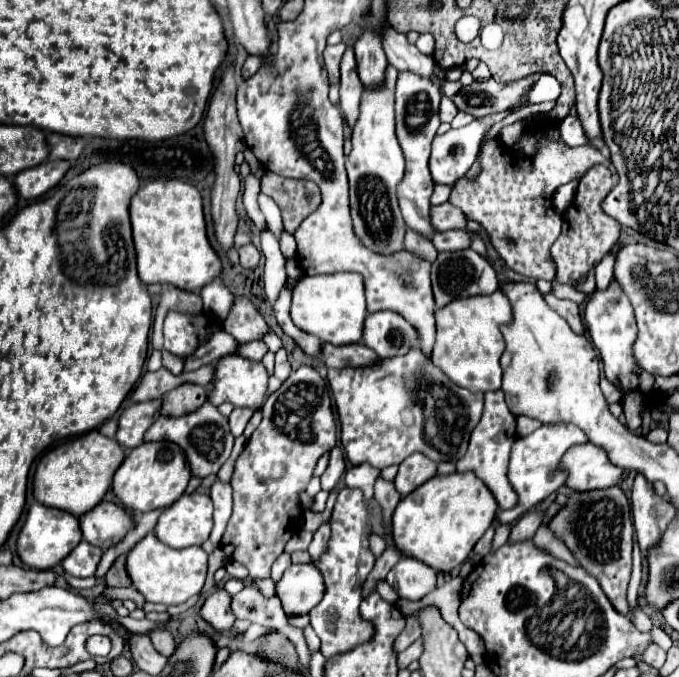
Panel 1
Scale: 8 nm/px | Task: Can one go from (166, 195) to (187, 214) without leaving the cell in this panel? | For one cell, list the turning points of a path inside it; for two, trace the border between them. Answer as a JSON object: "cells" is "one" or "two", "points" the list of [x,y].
{"cells":"one","points":[[176,206]]}

